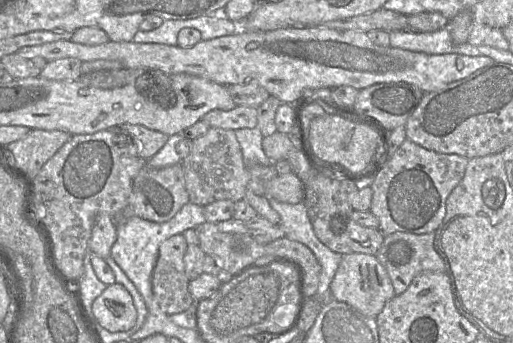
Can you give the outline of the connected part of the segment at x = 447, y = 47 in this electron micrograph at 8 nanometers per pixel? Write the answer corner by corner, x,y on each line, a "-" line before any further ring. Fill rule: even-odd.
446,28
433,32
391,31
390,46
427,54
453,53
453,40

